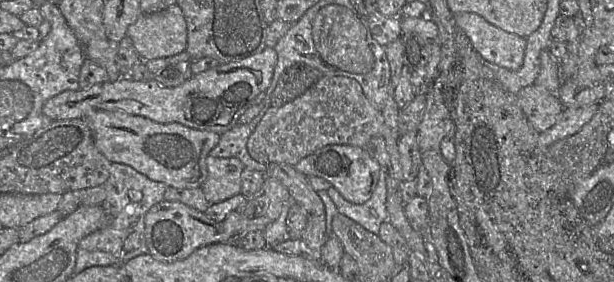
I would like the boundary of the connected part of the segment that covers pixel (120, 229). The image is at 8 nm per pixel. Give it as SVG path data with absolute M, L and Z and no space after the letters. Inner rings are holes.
M111 163L109 177L103 186L106 190L106 198L102 203L102 207L108 217L108 225L85 236L79 242L79 248L87 251L107 252L122 263L136 256L147 254L148 250L144 234L145 216L154 205L164 200L165 191L169 186L163 182L153 181L131 166L122 163ZM130 190L140 191L143 194L142 199L139 202L131 201L128 195ZM133 232L140 234L141 245L136 250L124 252L124 241Z

